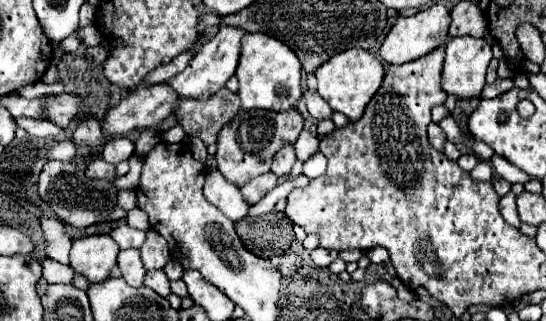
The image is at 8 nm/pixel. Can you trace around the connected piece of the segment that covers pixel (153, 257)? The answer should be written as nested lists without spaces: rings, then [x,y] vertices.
[[[148,230],[146,242],[140,248],[142,252],[142,264],[146,270],[156,270],[156,268],[164,268],[164,264],[170,258],[170,250],[168,250],[168,242],[156,234],[156,230]]]

